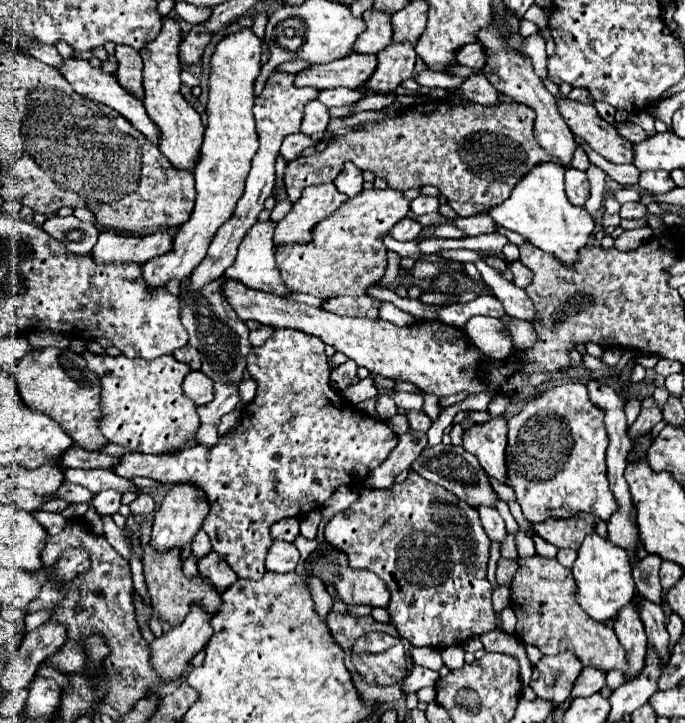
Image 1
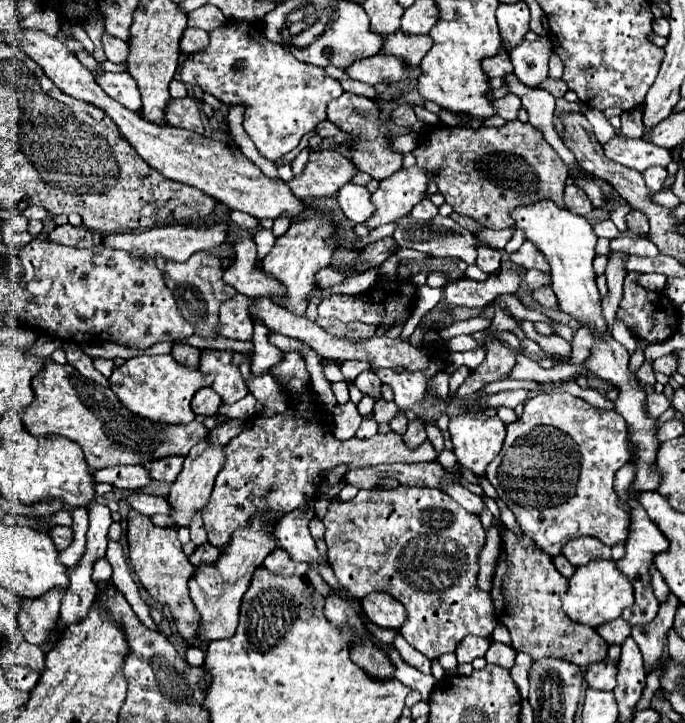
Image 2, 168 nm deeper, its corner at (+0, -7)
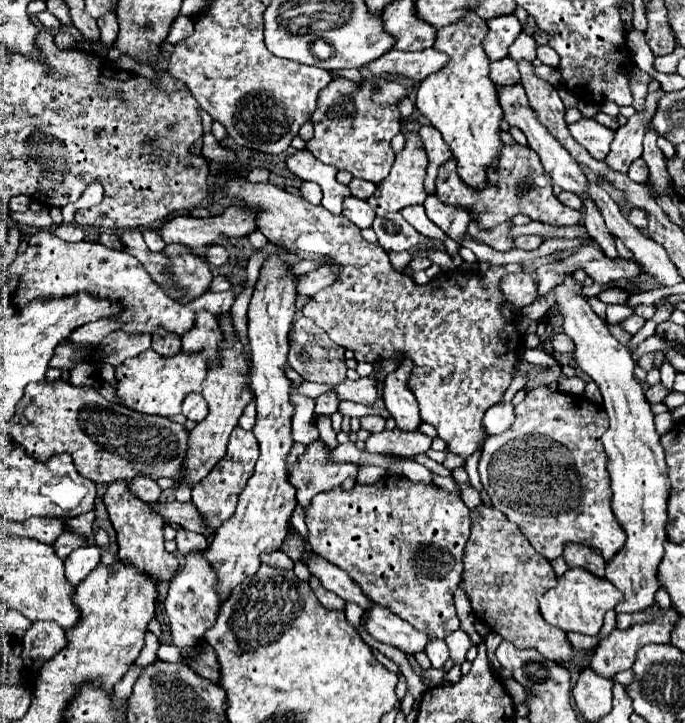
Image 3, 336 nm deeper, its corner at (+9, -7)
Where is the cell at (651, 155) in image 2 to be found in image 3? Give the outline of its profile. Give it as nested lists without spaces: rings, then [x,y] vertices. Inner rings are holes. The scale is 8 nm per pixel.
[[[583,118],[583,120],[575,122],[575,124],[569,124],[569,132],[597,160],[605,160],[607,158],[607,154],[611,150],[609,148],[611,140],[615,136],[615,132],[611,128],[601,126],[593,118]]]

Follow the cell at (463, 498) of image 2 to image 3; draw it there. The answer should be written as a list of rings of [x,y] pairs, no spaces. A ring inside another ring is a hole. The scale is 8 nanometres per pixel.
[[[401,460],[393,466],[387,468],[389,474],[401,474],[401,476],[407,476],[409,480],[413,482],[421,482],[421,484],[427,484],[427,486],[433,486],[433,474],[425,468],[425,466],[419,466],[411,460]]]

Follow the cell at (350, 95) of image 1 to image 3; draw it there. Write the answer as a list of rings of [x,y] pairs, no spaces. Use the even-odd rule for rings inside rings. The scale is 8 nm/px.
[[[345,78],[333,80],[325,92],[319,94],[319,108],[311,118],[315,136],[307,142],[307,150],[323,164],[331,164],[337,170],[351,172],[355,178],[379,184],[387,178],[395,160],[391,140],[401,132],[401,114],[395,104],[403,96],[407,96],[407,90],[397,80],[363,80],[361,86]]]

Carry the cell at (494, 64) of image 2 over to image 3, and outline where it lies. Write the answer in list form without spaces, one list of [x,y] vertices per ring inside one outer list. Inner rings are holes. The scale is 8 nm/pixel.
[[[501,58],[501,60],[495,60],[491,62],[491,72],[489,72],[489,78],[503,86],[503,84],[517,84],[519,82],[519,70],[517,70],[517,64],[511,60],[511,58]]]

